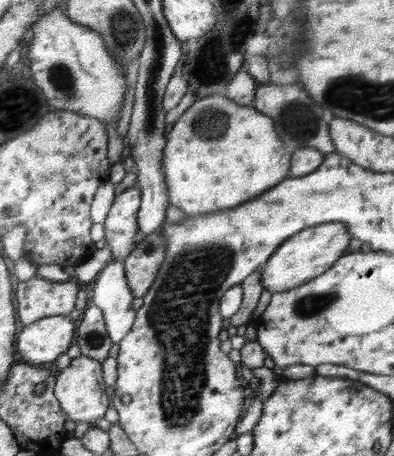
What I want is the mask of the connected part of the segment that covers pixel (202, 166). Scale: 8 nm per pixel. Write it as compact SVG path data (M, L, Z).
M224 95L195 100L167 138L163 159L170 204L189 216L241 206L289 177L293 153L277 134L273 119Z

